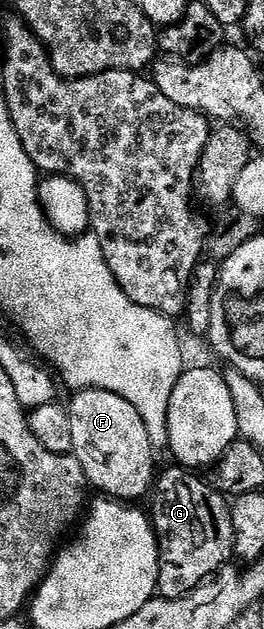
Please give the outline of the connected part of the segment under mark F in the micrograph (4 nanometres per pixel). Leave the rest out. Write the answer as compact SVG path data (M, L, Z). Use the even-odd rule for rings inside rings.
M100 388L74 393L69 403L69 426L73 432L71 452L81 462L87 483L100 488L104 497L120 502L139 502L152 491L157 479L156 449L145 430L141 414L125 398Z

